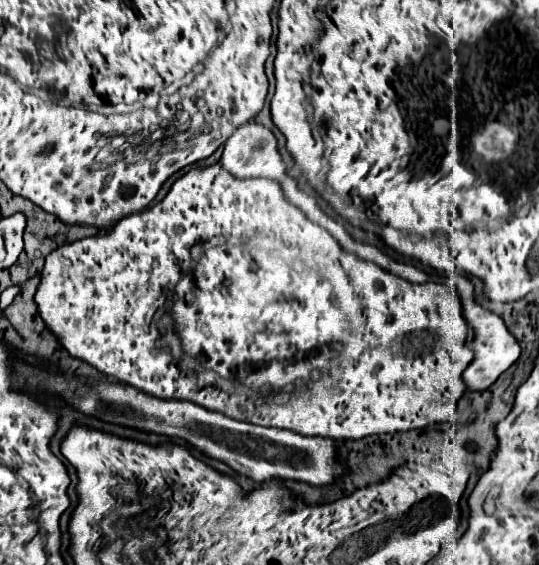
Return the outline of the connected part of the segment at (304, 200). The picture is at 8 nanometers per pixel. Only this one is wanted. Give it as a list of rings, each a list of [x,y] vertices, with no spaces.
[[[250,121],[250,123],[246,123],[246,125],[242,125],[238,131],[232,133],[232,137],[224,143],[224,153],[222,153],[220,165],[222,165],[230,175],[234,175],[236,179],[250,179],[250,177],[276,179],[276,181],[280,183],[280,187],[282,187],[282,191],[284,191],[288,203],[300,207],[300,209],[304,211],[304,215],[308,215],[308,219],[312,219],[314,223],[320,223],[320,225],[322,225],[322,227],[324,227],[324,229],[326,229],[326,231],[328,231],[328,233],[330,233],[330,235],[332,235],[332,237],[334,237],[342,247],[344,247],[344,251],[354,253],[356,257],[360,257],[360,259],[364,259],[364,261],[372,261],[372,263],[376,263],[378,267],[382,267],[384,271],[390,271],[390,273],[394,273],[394,275],[398,275],[398,277],[402,277],[402,279],[406,279],[406,281],[422,284],[430,280],[428,274],[414,265],[392,261],[390,257],[386,257],[384,253],[380,253],[376,247],[370,247],[370,245],[364,245],[364,243],[356,243],[356,241],[352,241],[350,235],[346,233],[346,229],[344,229],[340,223],[336,223],[336,221],[332,221],[330,217],[326,217],[326,215],[320,211],[316,199],[310,197],[310,195],[306,195],[306,193],[302,193],[302,191],[298,189],[296,181],[294,181],[292,177],[286,175],[284,163],[282,163],[280,153],[278,153],[278,149],[276,149],[276,137],[274,137],[274,133],[268,131],[266,127],[258,125],[256,121]]]

